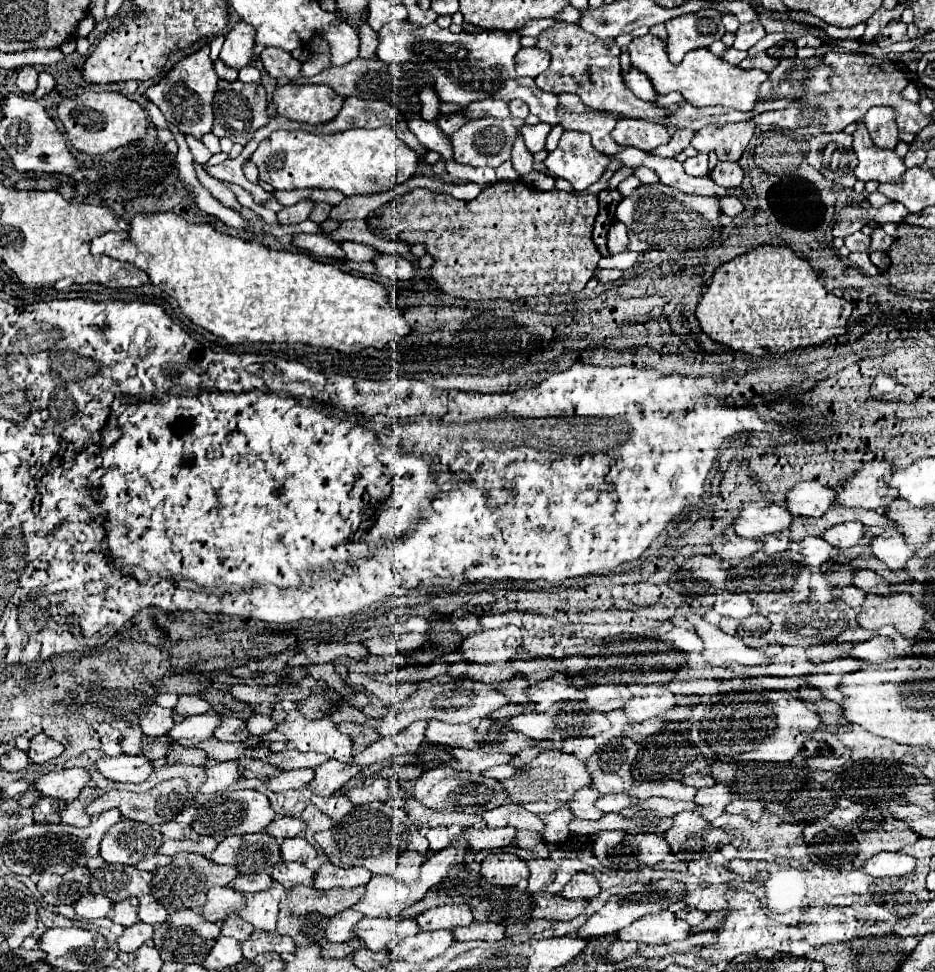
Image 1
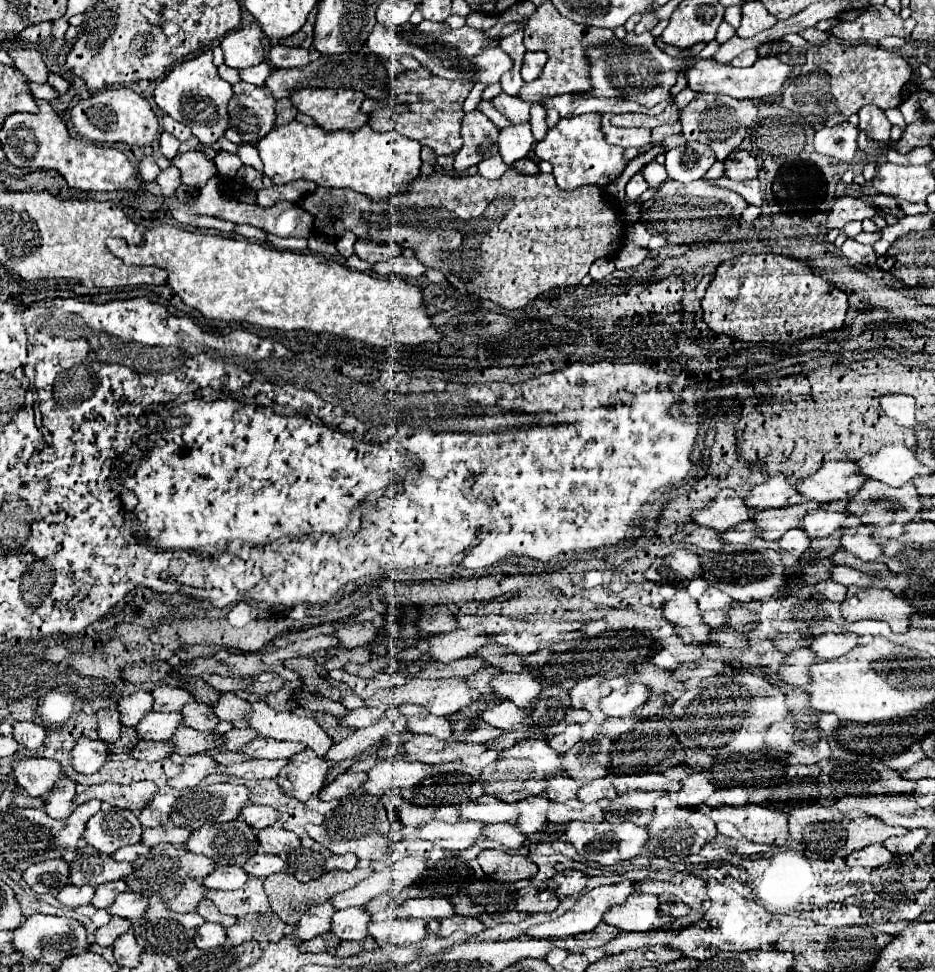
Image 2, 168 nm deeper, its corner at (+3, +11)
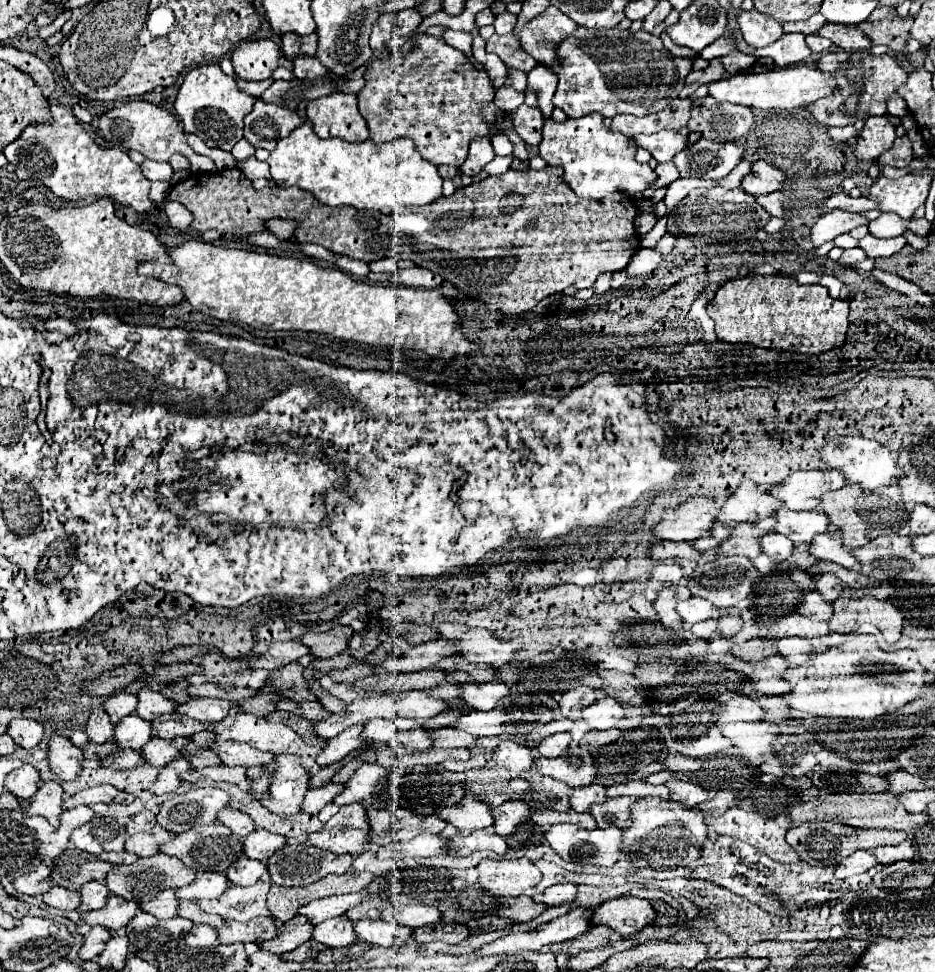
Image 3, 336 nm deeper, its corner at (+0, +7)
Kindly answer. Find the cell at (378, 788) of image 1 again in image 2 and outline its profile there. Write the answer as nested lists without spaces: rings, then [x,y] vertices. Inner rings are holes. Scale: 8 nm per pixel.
[[[359,772],[359,774],[339,774],[331,784],[327,784],[325,788],[319,790],[317,798],[319,800],[335,800],[335,798],[343,798],[343,796],[349,796],[351,792],[355,792],[363,782],[367,780],[367,774],[365,772]]]

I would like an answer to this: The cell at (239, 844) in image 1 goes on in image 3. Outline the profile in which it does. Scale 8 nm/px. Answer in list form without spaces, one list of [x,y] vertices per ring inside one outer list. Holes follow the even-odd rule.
[[[210,824],[210,826],[198,826],[194,830],[188,830],[184,834],[178,834],[172,842],[164,844],[160,852],[180,858],[184,864],[188,864],[194,870],[200,872],[226,872],[230,864],[234,864],[240,856],[244,856],[244,840],[236,838],[228,826],[224,824]]]

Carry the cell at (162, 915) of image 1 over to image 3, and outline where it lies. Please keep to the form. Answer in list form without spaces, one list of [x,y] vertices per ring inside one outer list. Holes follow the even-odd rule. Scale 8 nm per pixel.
[[[110,894],[108,902],[102,910],[86,912],[86,914],[82,914],[82,918],[90,926],[104,926],[108,930],[118,930],[118,928],[124,928],[136,916],[138,910],[140,910],[140,904],[122,900],[120,896]]]

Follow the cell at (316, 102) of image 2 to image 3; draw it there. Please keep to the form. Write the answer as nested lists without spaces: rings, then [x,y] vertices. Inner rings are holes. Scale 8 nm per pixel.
[[[334,92],[316,98],[306,106],[308,122],[320,138],[342,138],[348,142],[364,142],[368,128],[358,112],[358,96]]]

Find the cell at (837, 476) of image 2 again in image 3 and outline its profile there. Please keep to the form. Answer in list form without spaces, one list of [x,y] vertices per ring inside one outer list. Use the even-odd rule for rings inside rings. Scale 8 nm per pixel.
[[[808,470],[794,472],[784,482],[772,486],[770,494],[790,510],[820,510],[822,498],[844,486],[846,480],[838,470]]]

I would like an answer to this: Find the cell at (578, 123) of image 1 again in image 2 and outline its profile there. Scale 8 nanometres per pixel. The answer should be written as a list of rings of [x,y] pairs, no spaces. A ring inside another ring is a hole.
[[[603,114],[603,132],[607,134],[605,138],[607,138],[609,144],[617,144],[617,146],[623,146],[623,148],[629,148],[629,146],[645,148],[653,142],[651,140],[651,130],[645,130],[645,128],[617,128],[609,122],[611,116],[613,114]]]

